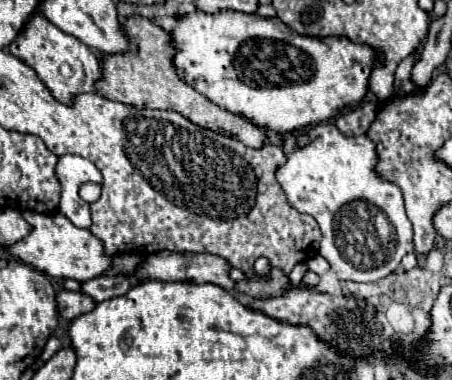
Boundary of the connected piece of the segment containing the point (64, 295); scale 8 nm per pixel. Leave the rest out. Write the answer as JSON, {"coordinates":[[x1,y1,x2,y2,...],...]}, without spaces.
{"coordinates":[[60,291,58,297,56,297,56,303,58,303,58,313,60,317,72,321,76,319,78,315,84,315,88,311,94,309,94,301,90,297,86,297,84,293,80,291]]}

